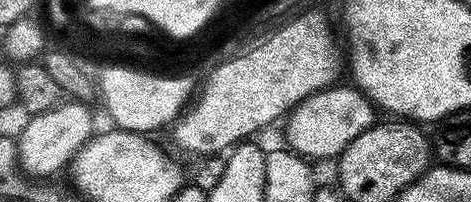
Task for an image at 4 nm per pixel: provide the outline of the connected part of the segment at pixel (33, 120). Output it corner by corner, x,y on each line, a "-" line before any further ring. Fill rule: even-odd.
72,98
66,102
60,102
44,112
34,113
17,139
19,164
32,178
51,178
54,177
54,172
59,172
62,168
64,171
96,131
95,120
86,103

